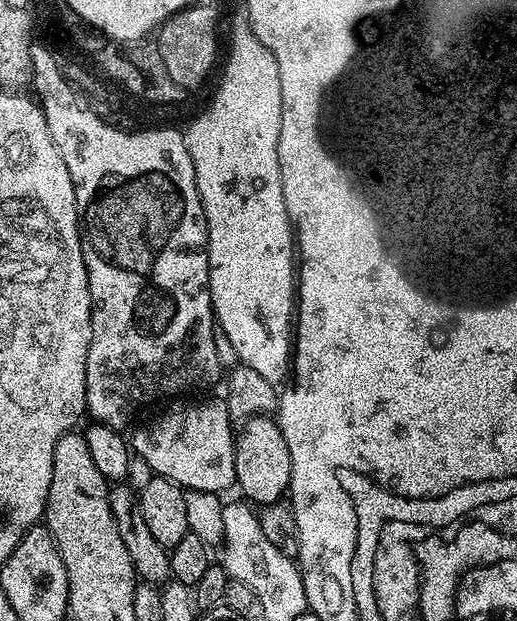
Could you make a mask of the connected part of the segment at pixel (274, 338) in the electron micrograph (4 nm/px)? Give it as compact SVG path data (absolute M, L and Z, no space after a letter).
M238 32L230 44L230 57L210 105L184 128L184 135L206 215L210 305L214 307L217 327L232 342L239 361L272 382L287 379L292 364L292 317L296 312L296 233L284 206L278 161L281 121L282 91L276 58L253 32Z

